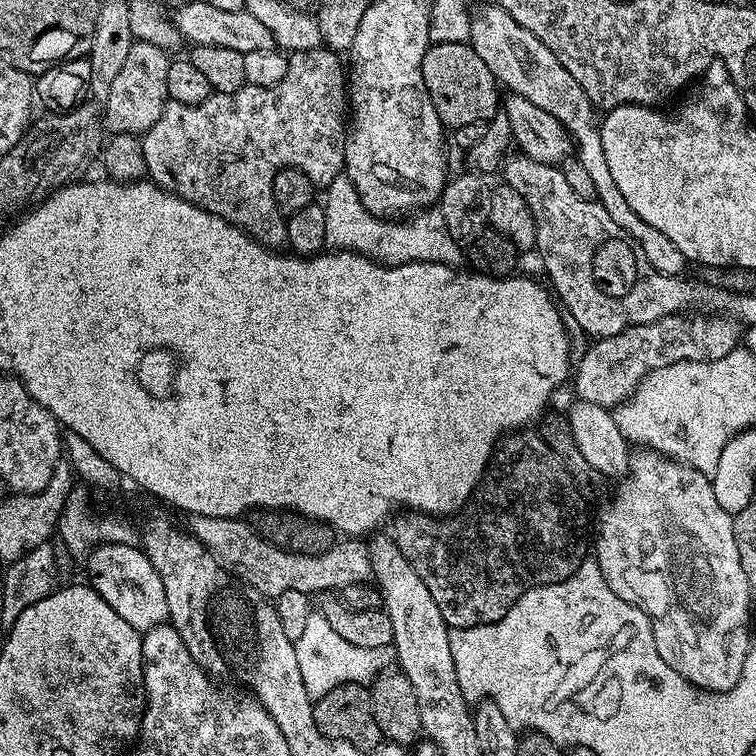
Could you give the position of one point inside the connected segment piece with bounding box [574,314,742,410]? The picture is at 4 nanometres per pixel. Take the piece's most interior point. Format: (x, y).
(611, 368)

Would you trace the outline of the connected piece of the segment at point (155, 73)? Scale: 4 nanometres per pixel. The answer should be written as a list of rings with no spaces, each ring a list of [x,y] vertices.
[[[136,40],[126,54],[126,63],[110,85],[110,94],[102,102],[102,123],[109,133],[125,132],[140,136],[162,118],[162,110],[170,103],[166,90],[166,70],[170,63],[167,51],[145,40]]]

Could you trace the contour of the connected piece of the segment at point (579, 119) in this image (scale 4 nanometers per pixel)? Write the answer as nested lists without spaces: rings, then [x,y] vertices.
[[[484,2],[477,12],[475,9],[471,13],[471,18],[468,40],[478,58],[482,58],[482,62],[490,66],[490,74],[494,74],[497,85],[504,87],[505,84],[509,93],[524,96],[534,102],[534,106],[546,110],[546,114],[554,114],[554,118],[558,118],[558,122],[572,137],[575,145],[574,158],[580,163],[582,170],[590,174],[590,179],[594,181],[596,199],[600,201],[606,214],[610,214],[610,218],[614,218],[614,222],[618,222],[618,226],[622,226],[626,234],[640,243],[642,254],[646,254],[646,262],[650,262],[650,266],[654,266],[658,274],[680,276],[686,267],[682,250],[678,250],[678,246],[674,246],[674,242],[670,242],[666,234],[661,234],[654,230],[654,226],[642,222],[642,218],[638,218],[638,214],[630,210],[630,202],[626,202],[622,190],[618,190],[618,185],[614,183],[610,165],[606,163],[606,154],[602,150],[597,109],[592,107],[590,98],[586,98],[586,90],[578,86],[578,82],[570,75],[570,70],[566,70],[566,66],[562,66],[562,62],[558,62],[558,58],[554,58],[554,54],[550,54],[550,50],[546,50],[546,46],[542,46],[542,42],[538,42],[538,38],[534,38],[530,30],[526,30],[526,26],[518,26],[518,22],[514,22],[514,18],[506,14],[506,10]]]

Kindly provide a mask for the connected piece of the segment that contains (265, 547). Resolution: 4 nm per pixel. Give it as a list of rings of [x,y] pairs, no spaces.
[[[188,516],[186,522],[187,531],[191,532],[194,538],[198,538],[198,542],[202,546],[206,546],[206,550],[210,550],[210,554],[214,554],[214,558],[224,571],[231,574],[237,581],[243,582],[253,593],[261,592],[261,597],[275,598],[282,595],[286,590],[302,590],[309,594],[332,594],[336,588],[348,588],[351,584],[360,584],[364,579],[373,575],[372,559],[368,553],[367,543],[360,538],[340,538],[333,548],[317,550],[315,552],[289,552],[287,548],[280,548],[276,544],[271,544],[268,540],[264,540],[256,532],[255,527],[251,523],[247,524],[244,518],[210,518],[209,516]]]

